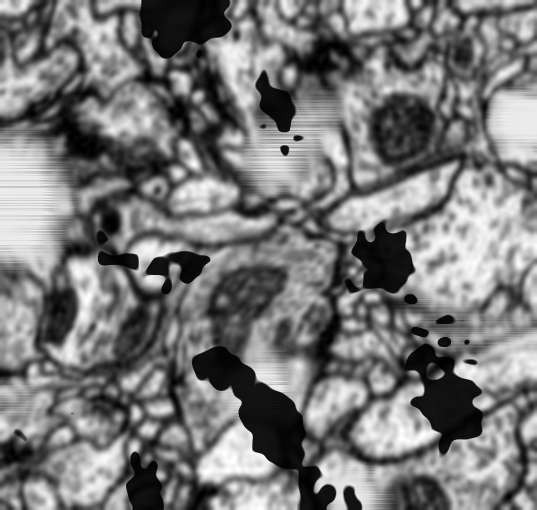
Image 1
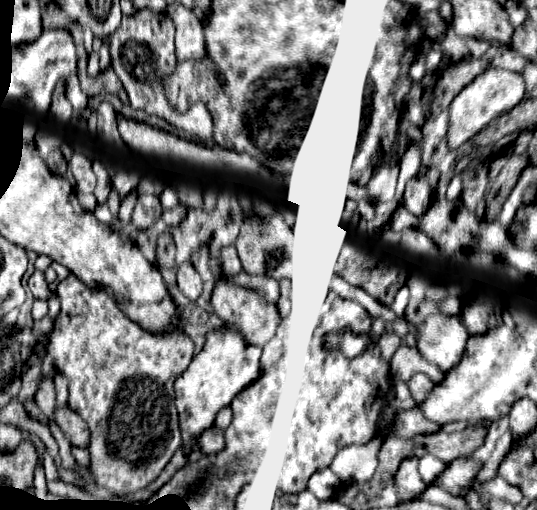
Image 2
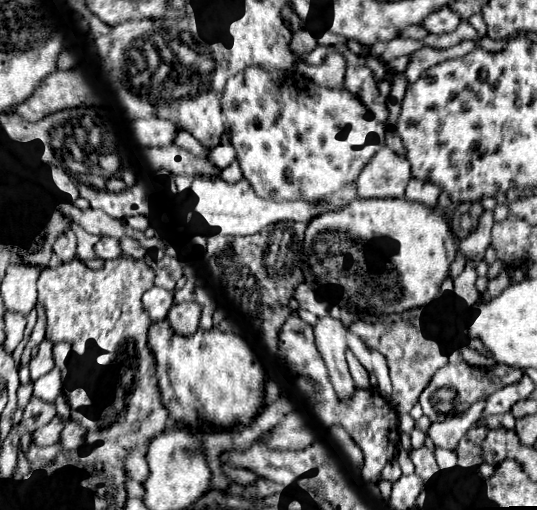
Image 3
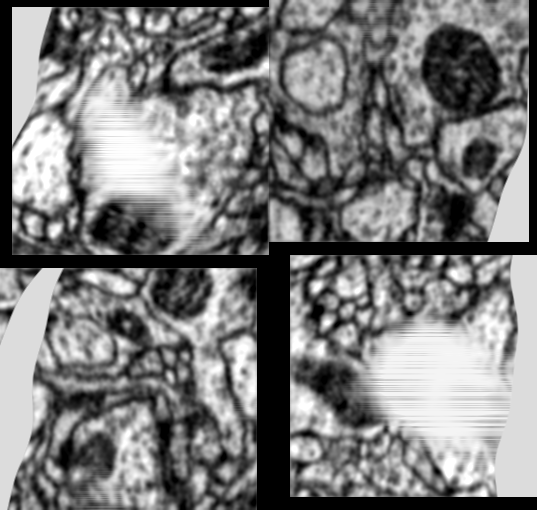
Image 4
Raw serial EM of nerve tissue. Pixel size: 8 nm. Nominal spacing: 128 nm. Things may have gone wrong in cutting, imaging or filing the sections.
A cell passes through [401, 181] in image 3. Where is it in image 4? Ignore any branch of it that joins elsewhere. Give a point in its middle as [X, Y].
[377, 218]

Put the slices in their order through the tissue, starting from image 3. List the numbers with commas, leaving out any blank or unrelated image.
3, 1, 2, 4

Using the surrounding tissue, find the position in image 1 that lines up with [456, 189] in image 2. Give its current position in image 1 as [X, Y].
[112, 192]

